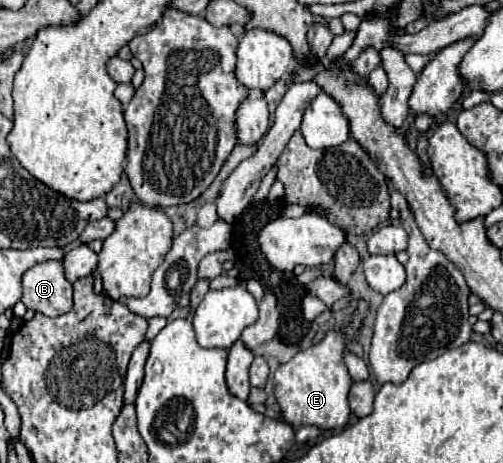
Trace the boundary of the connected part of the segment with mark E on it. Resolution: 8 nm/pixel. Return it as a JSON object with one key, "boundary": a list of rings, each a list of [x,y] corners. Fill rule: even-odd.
{"boundary":[[[330,330],[322,342],[300,350],[290,362],[280,364],[274,374],[274,396],[280,404],[282,420],[292,426],[318,426],[322,430],[344,428],[350,420],[348,390],[352,378],[342,360],[344,350],[356,352],[356,344],[348,342],[336,330]]]}

